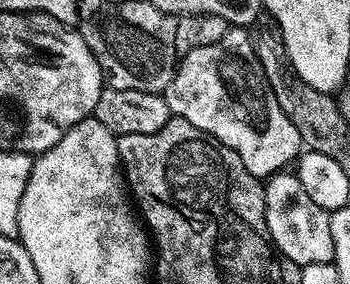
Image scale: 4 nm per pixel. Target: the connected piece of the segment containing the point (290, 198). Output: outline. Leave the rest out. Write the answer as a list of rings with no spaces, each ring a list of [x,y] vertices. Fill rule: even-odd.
[[[290,171],[274,174],[265,182],[266,222],[270,240],[284,257],[292,259],[299,267],[312,263],[331,263],[334,260],[334,243],[330,213],[312,203],[308,191],[300,187],[300,179]]]

